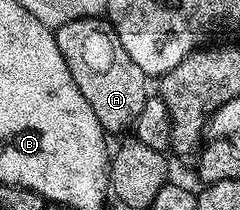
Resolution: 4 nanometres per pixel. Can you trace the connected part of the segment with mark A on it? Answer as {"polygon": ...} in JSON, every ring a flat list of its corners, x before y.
{"polygon":[[103,17,73,19,73,23,65,23,54,30,54,35,69,67,69,75,73,75,73,83,81,87,81,95,85,95,89,107,93,107,93,115,97,115,97,123,101,123,104,133,114,135,126,129,128,132,137,115,141,115,141,107,145,107,149,78,137,63,133,63,129,51,121,47,121,39,110,21]]}

